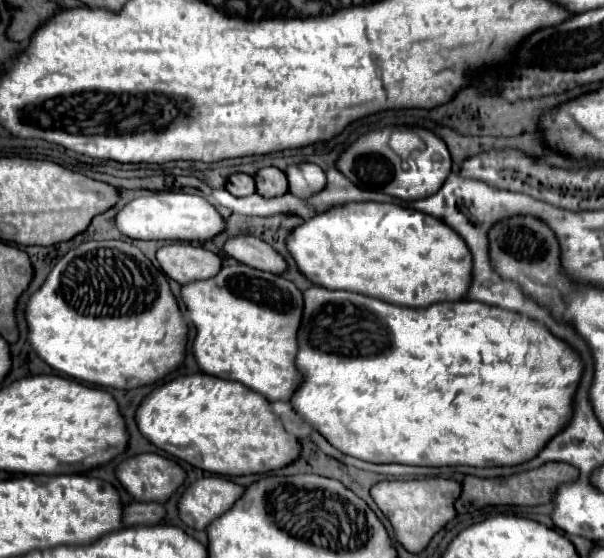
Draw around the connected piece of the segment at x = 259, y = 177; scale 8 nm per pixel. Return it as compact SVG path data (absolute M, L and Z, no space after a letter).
M264 167L264 169L260 169L254 175L254 179L256 179L256 191L262 197L278 197L278 195L288 191L286 175L280 169L276 169L276 167Z

